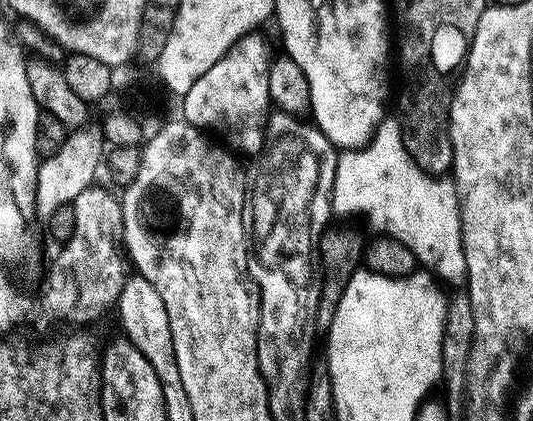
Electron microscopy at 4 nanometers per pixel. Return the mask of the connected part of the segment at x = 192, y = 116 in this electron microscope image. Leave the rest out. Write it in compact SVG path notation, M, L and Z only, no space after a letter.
M258 31L245 33L220 60L212 63L212 67L208 67L208 71L204 71L204 75L200 75L192 83L186 94L180 97L181 120L195 125L200 130L209 130L211 134L219 133L214 135L239 154L261 154L267 144L266 119L272 109L268 91L272 52L270 53L265 39L260 34Z

